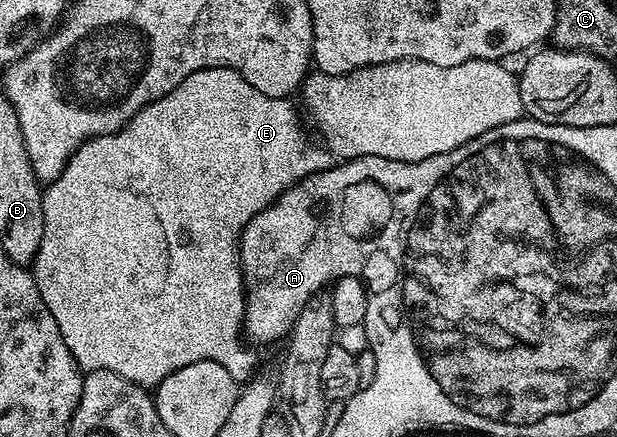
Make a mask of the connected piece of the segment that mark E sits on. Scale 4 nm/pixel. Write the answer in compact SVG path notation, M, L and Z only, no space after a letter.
M203 68L189 74L169 95L137 111L137 115L129 118L117 132L85 142L69 158L58 179L43 189L45 235L41 235L41 247L33 262L35 282L37 291L41 291L41 299L45 299L45 307L49 307L49 315L57 319L65 347L69 347L80 370L113 371L113 375L121 375L121 379L129 379L144 387L156 387L179 368L201 360L212 360L225 367L238 383L251 379L256 372L255 353L251 350L254 348L241 336L247 295L243 292L243 272L239 266L240 236L253 215L271 205L289 187L311 174L331 170L337 164L334 153L311 143L291 103L288 98L262 95L235 69Z

